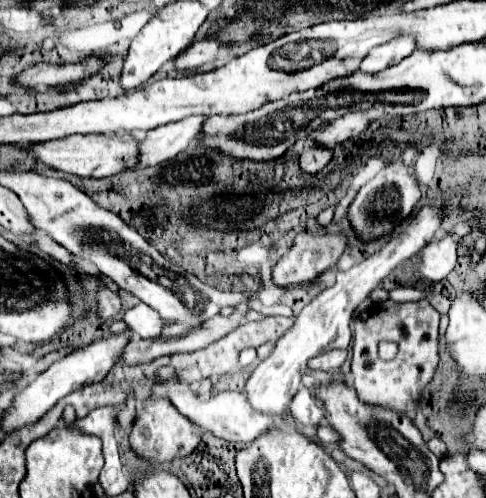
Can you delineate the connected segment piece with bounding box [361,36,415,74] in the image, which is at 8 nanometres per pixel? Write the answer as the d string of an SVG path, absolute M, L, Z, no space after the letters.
M401 36L399 40L391 40L391 44L383 44L379 48L373 48L365 60L361 62L361 72L375 74L389 66L399 64L403 58L407 58L415 50L415 40L407 40L407 36Z

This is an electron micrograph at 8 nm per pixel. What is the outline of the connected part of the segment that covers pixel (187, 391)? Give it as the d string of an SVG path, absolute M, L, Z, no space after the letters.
M161 368L159 370L159 378L161 378L161 384L167 388L167 394L169 394L173 406L183 416L187 416L195 424L201 424L205 430L209 430L213 434L223 434L225 440L233 440L233 442L241 442L241 444L251 444L257 436L265 434L275 424L273 416L251 412L251 408L247 408L247 402L245 402L243 394L225 392L225 394L217 394L215 400L207 400L207 398L197 396L197 392L193 388L189 388L187 384L179 384L175 380L175 374L171 372L171 368Z

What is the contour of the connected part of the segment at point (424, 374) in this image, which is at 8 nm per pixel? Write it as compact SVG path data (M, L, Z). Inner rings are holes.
M393 300L375 302L363 314L357 316L355 332L353 332L353 358L351 358L351 374L353 388L361 402L371 406L383 406L405 414L409 404L417 404L423 400L423 392L431 382L439 354L437 354L437 328L439 328L439 312L429 304L429 300L403 302L397 304ZM379 340L395 340L399 344L399 352L393 360L385 362L377 354Z

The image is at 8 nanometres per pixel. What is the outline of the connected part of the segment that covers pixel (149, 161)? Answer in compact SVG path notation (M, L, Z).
M189 116L181 122L165 124L163 128L149 130L139 144L139 158L137 164L131 170L141 170L147 166L161 164L163 160L175 158L179 152L183 152L193 138L199 132L199 124L203 124L205 118L201 116Z

